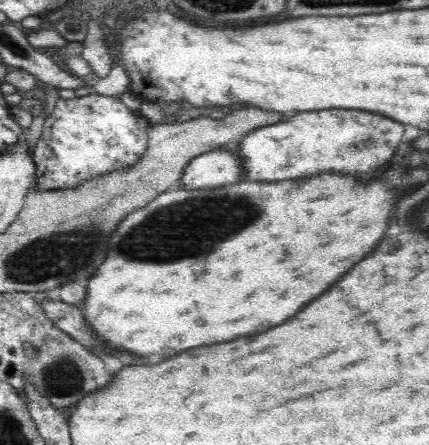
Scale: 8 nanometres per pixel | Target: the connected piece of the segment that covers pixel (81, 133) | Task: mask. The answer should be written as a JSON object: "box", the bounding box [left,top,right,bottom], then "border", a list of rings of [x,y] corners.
{"box":[32,94,151,190],"border":[[[89,94],[73,99],[62,99],[44,121],[42,136],[37,140],[32,159],[36,166],[35,187],[39,190],[75,188],[91,177],[106,175],[108,172],[126,169],[142,159],[147,150],[147,130],[151,128],[141,114],[127,108],[121,100],[114,96]]]}

